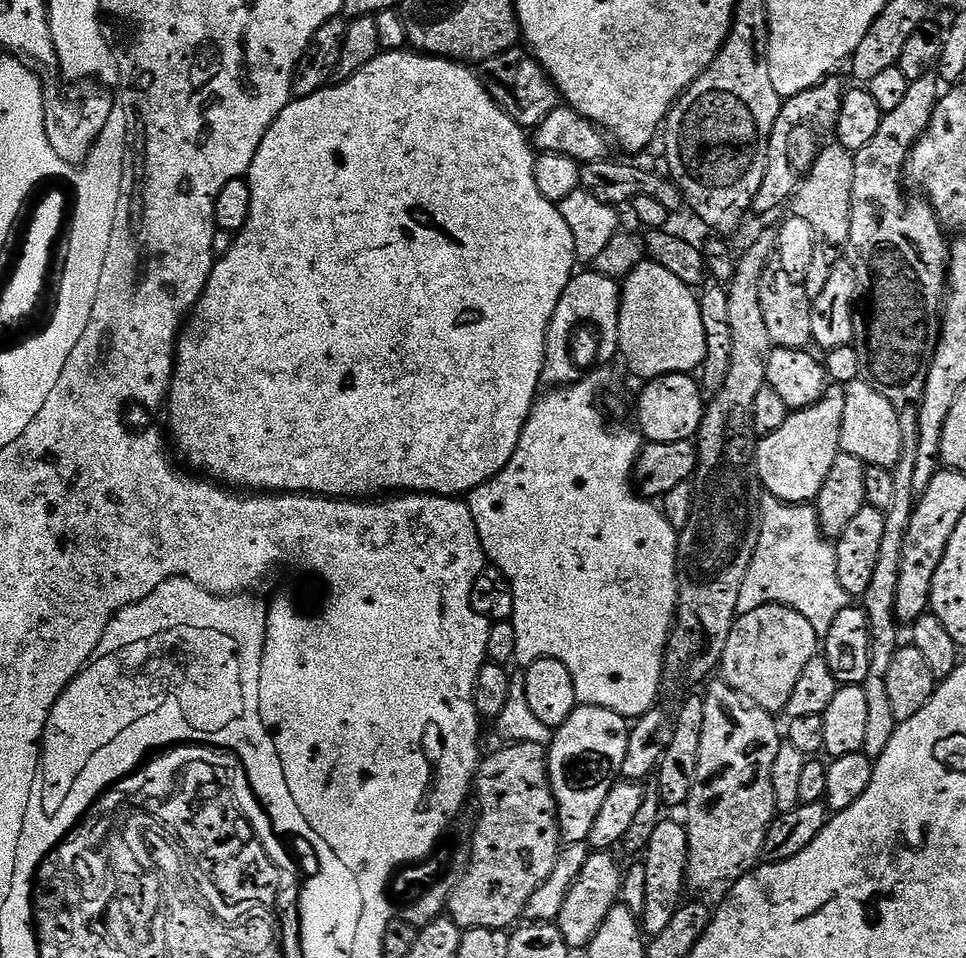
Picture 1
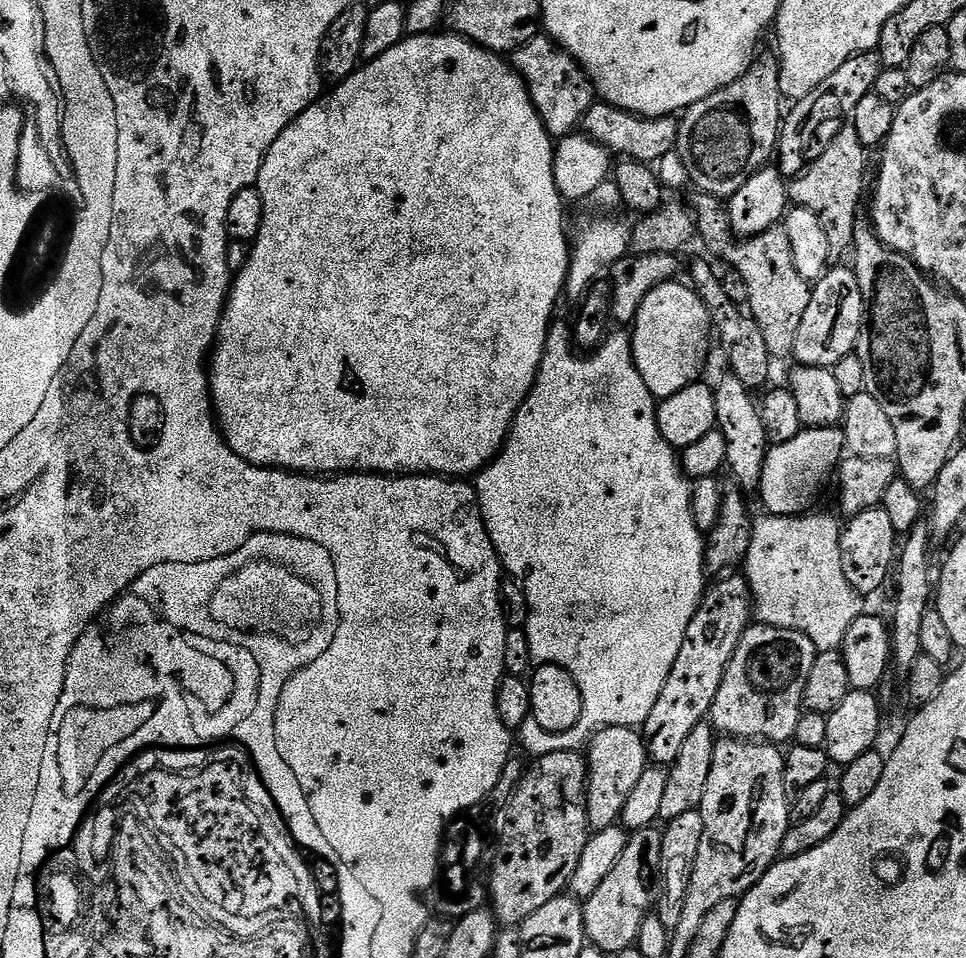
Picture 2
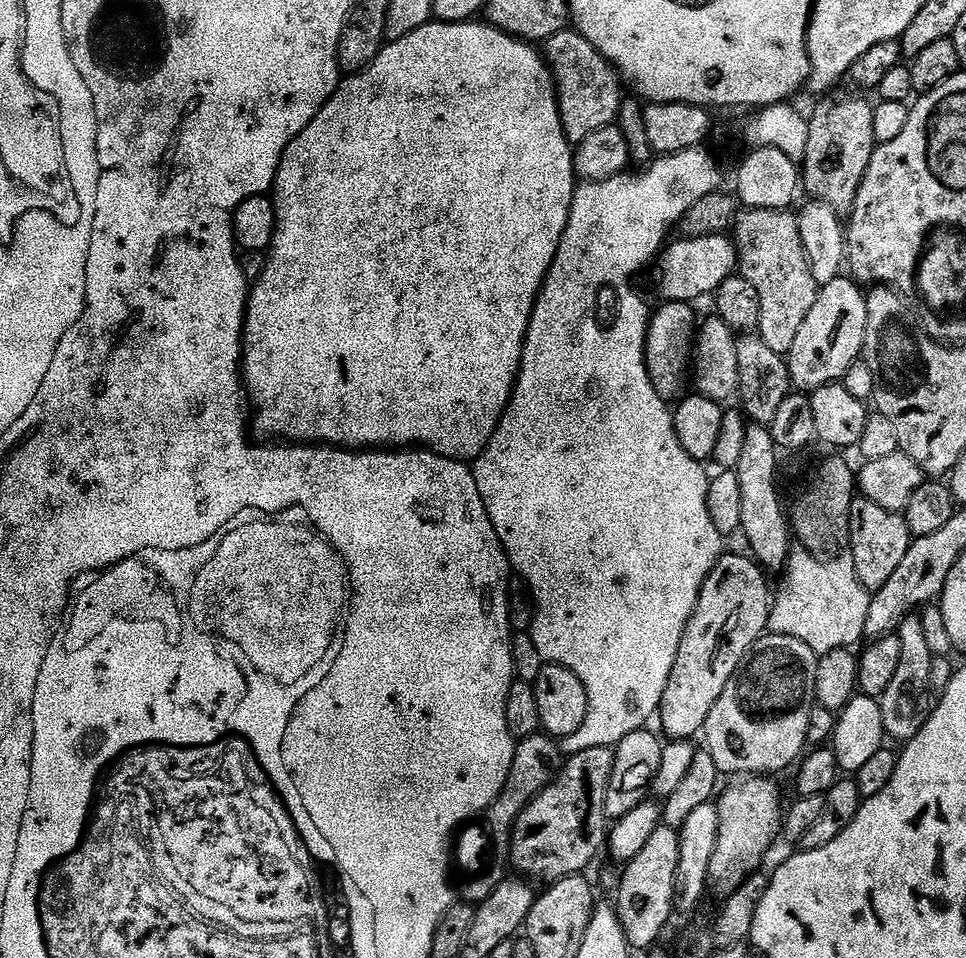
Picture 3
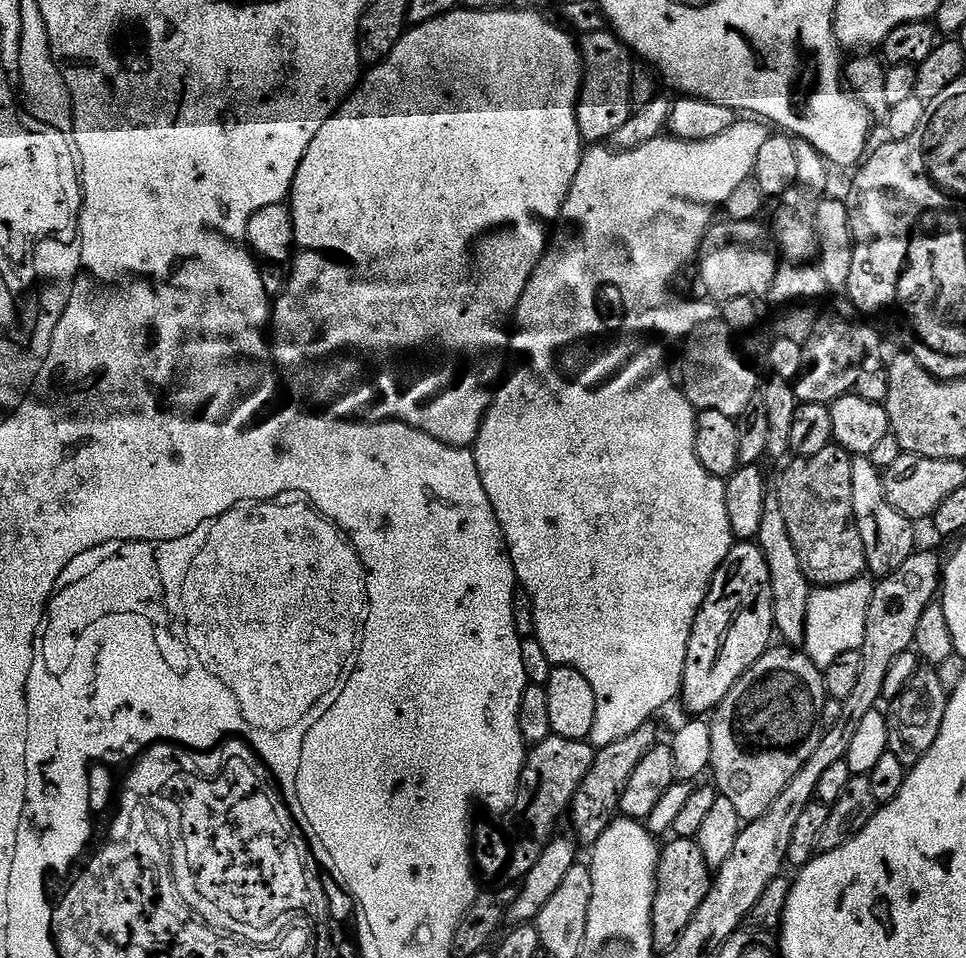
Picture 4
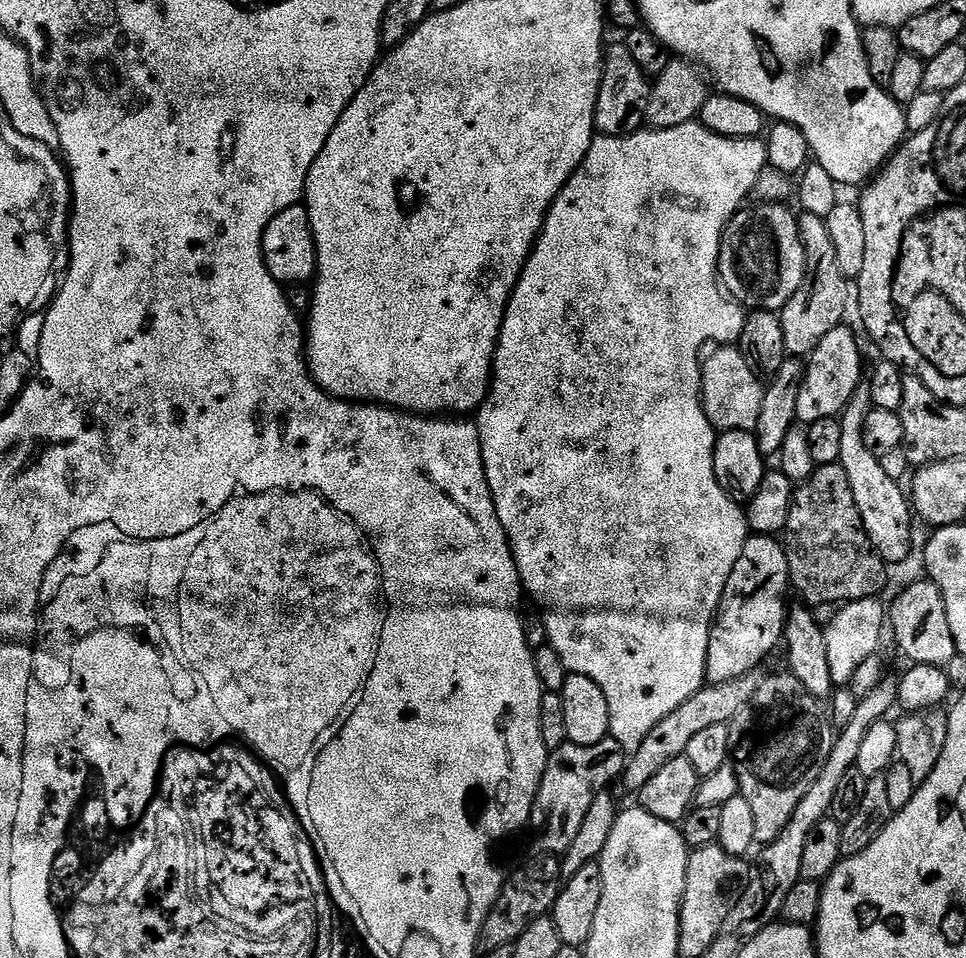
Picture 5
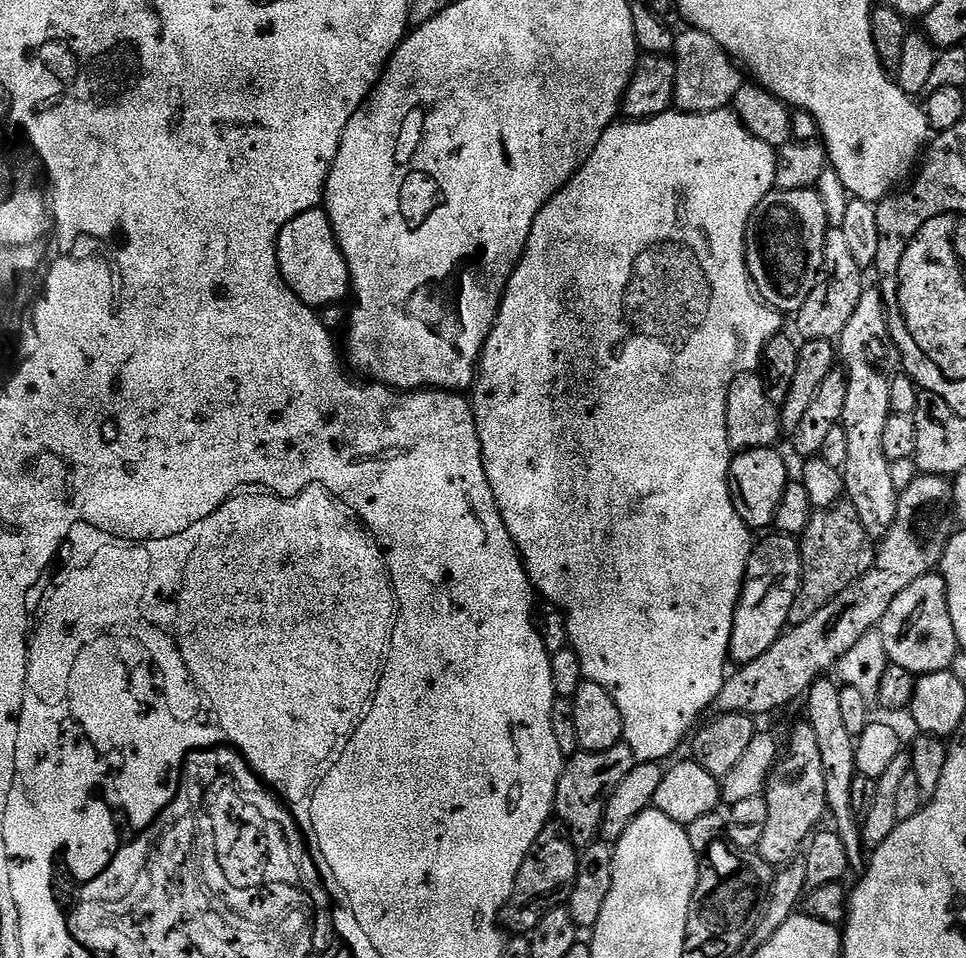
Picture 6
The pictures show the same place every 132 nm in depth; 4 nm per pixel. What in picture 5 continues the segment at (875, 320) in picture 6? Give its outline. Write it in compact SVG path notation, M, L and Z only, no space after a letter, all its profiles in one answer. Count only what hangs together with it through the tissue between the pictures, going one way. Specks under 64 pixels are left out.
M861 382L858 390L850 398L839 417L842 426L842 454L840 465L846 470L846 478L850 478L850 490L854 490L854 503L858 505L858 514L862 514L862 526L874 546L874 550L889 566L900 564L912 552L912 520L914 509L910 496L904 492L901 481L889 478L886 470L882 470L880 457L866 450L864 441L864 423L873 410L871 392L867 383Z

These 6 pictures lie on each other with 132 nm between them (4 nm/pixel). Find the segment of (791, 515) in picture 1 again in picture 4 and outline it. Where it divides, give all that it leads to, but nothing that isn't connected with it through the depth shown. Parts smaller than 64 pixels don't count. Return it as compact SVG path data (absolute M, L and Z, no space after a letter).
M861 578L833 588L820 586L813 591L806 614L806 634L802 648L816 668L823 670L834 666L842 654L860 650L866 638L866 618L875 589L876 584L871 579Z

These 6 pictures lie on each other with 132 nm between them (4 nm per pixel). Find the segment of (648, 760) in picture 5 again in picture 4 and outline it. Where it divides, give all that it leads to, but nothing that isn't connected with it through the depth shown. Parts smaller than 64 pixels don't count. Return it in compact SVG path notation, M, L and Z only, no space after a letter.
M652 722L643 724L626 739L597 751L594 766L590 768L590 774L586 774L578 794L572 799L570 809L570 820L572 816L572 824L576 827L574 836L581 845L596 845L598 838L602 838L604 831L612 825L613 820L617 819L620 812L620 796L626 790L630 776L634 774L634 770L638 770L638 764L642 762L646 753L658 743L654 725Z

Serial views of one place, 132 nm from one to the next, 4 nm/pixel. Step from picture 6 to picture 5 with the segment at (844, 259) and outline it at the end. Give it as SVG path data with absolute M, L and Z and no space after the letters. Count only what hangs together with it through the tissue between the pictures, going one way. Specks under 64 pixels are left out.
M804 212L799 217L799 222L804 252L808 256L804 281L802 286L798 286L798 294L794 294L790 302L786 302L786 306L780 309L778 315L784 327L783 337L787 351L793 357L804 358L816 349L818 342L822 342L826 334L830 334L830 330L845 323L848 300L850 304L850 280L842 274L838 258L834 258L834 241L830 239L827 219Z

